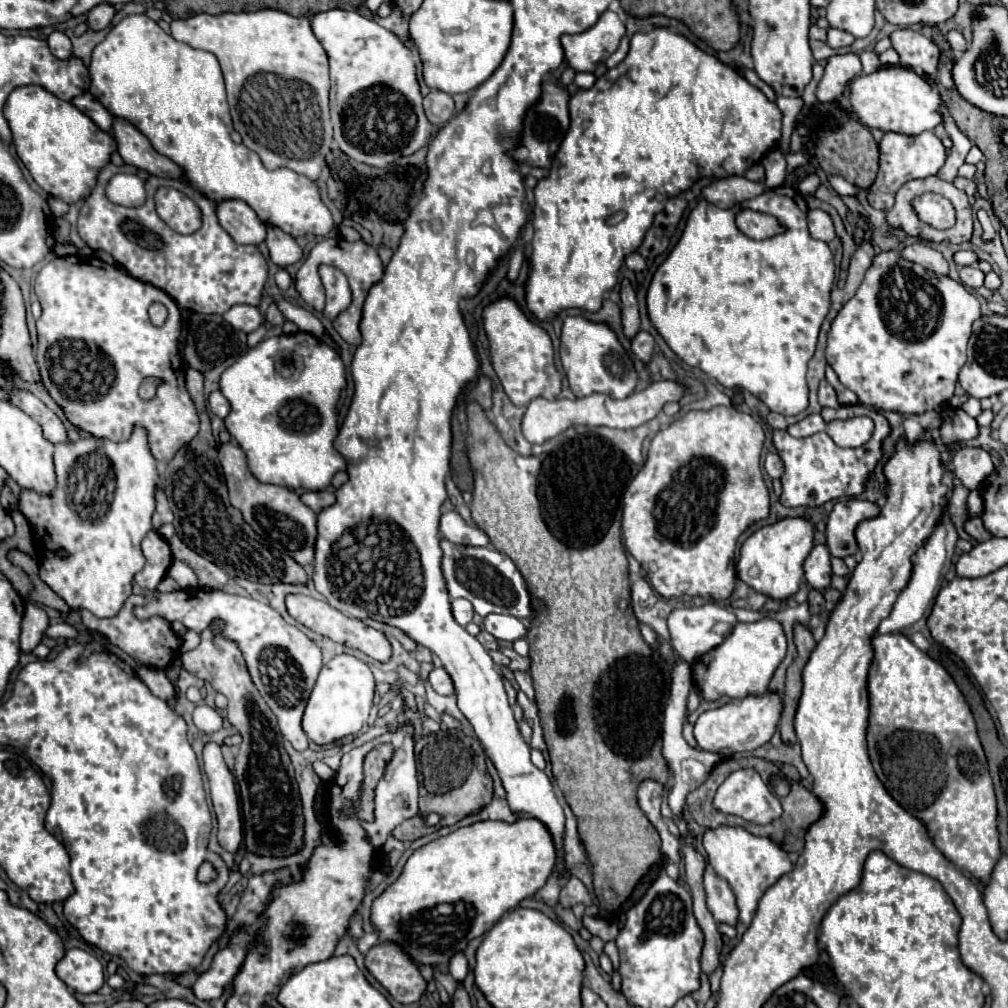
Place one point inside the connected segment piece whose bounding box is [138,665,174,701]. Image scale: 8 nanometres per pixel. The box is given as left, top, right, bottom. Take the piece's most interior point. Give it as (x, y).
(155, 680)

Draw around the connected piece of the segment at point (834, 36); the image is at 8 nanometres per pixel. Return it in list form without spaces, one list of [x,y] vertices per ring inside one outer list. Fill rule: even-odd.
[[[828,29],[828,45],[832,49],[840,49],[840,47],[850,47],[854,43],[854,37],[846,31],[838,31],[838,29]]]

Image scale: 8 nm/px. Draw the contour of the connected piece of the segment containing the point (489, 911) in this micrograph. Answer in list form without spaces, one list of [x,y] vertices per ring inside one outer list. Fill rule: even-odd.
[[[520,817],[516,823],[480,821],[480,823],[474,823],[474,825],[468,825],[468,827],[460,827],[460,829],[452,831],[452,833],[446,835],[446,837],[438,837],[438,839],[430,841],[428,845],[422,845],[420,849],[416,849],[416,851],[408,857],[408,861],[406,861],[406,865],[404,865],[404,869],[402,869],[402,875],[400,875],[392,885],[388,885],[380,897],[376,897],[376,899],[372,901],[370,923],[372,923],[374,929],[378,931],[380,941],[384,941],[384,943],[396,943],[398,947],[404,949],[404,953],[406,953],[416,965],[430,965],[430,967],[434,967],[434,965],[448,965],[448,961],[452,959],[452,955],[456,955],[458,951],[464,951],[466,945],[468,945],[472,939],[484,935],[504,913],[508,913],[510,909],[518,907],[522,899],[534,895],[534,893],[546,883],[546,879],[550,877],[550,873],[554,871],[554,865],[556,865],[556,847],[554,847],[554,843],[552,843],[552,837],[550,837],[548,829],[546,829],[540,821],[536,821],[536,819]]]

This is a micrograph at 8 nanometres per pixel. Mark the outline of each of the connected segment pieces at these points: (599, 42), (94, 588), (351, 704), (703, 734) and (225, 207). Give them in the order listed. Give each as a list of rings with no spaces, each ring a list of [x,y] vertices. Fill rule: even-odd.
[[[604,11],[594,27],[578,35],[562,35],[562,49],[568,65],[580,73],[594,73],[616,49],[624,37],[626,27],[612,11]]]
[[[134,427],[132,435],[128,441],[110,441],[110,439],[98,439],[98,437],[80,437],[78,441],[68,441],[68,443],[58,443],[56,445],[56,451],[54,451],[54,465],[56,465],[56,475],[58,475],[58,487],[54,489],[54,493],[50,497],[40,497],[36,495],[34,491],[22,491],[20,495],[20,503],[18,503],[18,509],[24,513],[24,517],[30,521],[32,525],[32,531],[34,531],[34,537],[38,539],[38,547],[40,547],[40,553],[42,555],[42,561],[40,561],[40,579],[58,595],[66,601],[66,605],[70,609],[88,609],[90,613],[94,613],[96,617],[114,617],[122,605],[124,605],[124,599],[128,599],[132,595],[132,579],[134,575],[144,567],[144,555],[140,551],[140,541],[146,537],[146,533],[152,529],[152,513],[154,513],[154,507],[156,507],[156,499],[154,499],[154,493],[160,485],[160,475],[158,475],[158,467],[156,467],[156,459],[154,455],[150,453],[150,447],[148,447],[148,435],[146,435],[146,429],[144,427]],[[58,549],[66,549],[70,553],[70,557],[66,559],[60,559],[56,555]]]
[[[338,655],[332,661],[328,661],[318,675],[318,681],[312,689],[302,717],[302,729],[308,735],[308,739],[316,745],[328,745],[348,735],[354,735],[366,723],[372,709],[372,699],[374,677],[370,667],[354,655]]]
[[[778,693],[744,697],[742,701],[732,701],[724,707],[702,713],[694,723],[694,739],[700,749],[720,753],[726,757],[740,751],[752,751],[770,741],[770,737],[776,731],[780,713],[782,713],[782,695]]]
[[[222,201],[218,219],[226,233],[240,245],[258,245],[266,239],[266,225],[244,201]]]

